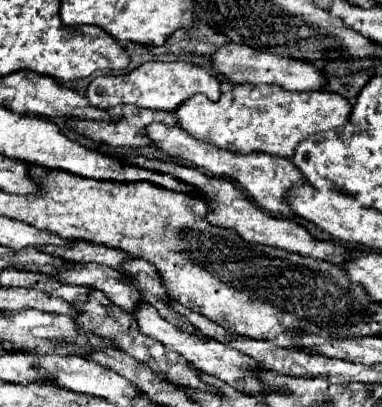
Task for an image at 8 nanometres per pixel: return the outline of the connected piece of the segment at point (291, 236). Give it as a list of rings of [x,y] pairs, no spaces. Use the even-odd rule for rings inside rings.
[[[122,156],[122,162],[130,162],[134,166],[142,166],[142,168],[150,168],[162,174],[170,174],[174,178],[180,178],[180,182],[190,184],[210,206],[208,212],[208,222],[214,226],[222,226],[222,228],[230,228],[236,230],[240,234],[240,238],[244,238],[246,242],[258,242],[258,244],[266,244],[266,246],[276,246],[282,250],[290,250],[290,252],[298,252],[302,256],[310,256],[310,258],[318,258],[318,260],[326,260],[332,264],[344,264],[346,262],[346,254],[348,250],[336,242],[320,242],[314,240],[300,224],[296,224],[290,218],[276,218],[264,210],[260,210],[242,190],[238,190],[230,180],[224,178],[214,178],[208,176],[196,168],[190,166],[180,166],[174,162],[164,162],[164,160],[150,160],[144,156]]]

